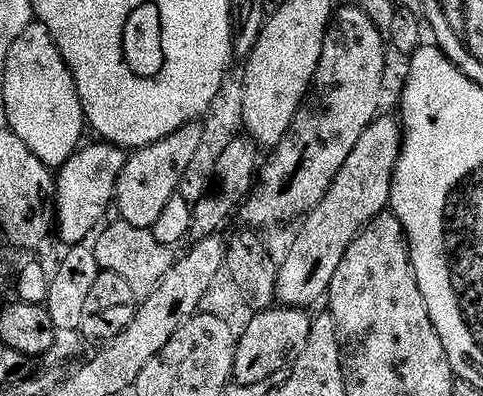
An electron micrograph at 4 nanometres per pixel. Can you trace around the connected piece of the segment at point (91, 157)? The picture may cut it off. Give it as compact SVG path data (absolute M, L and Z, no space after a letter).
M86 143L59 169L57 181L57 211L55 213L55 232L66 246L81 246L85 239L98 231L97 223L114 207L117 194L117 179L127 159L124 148L116 144Z

